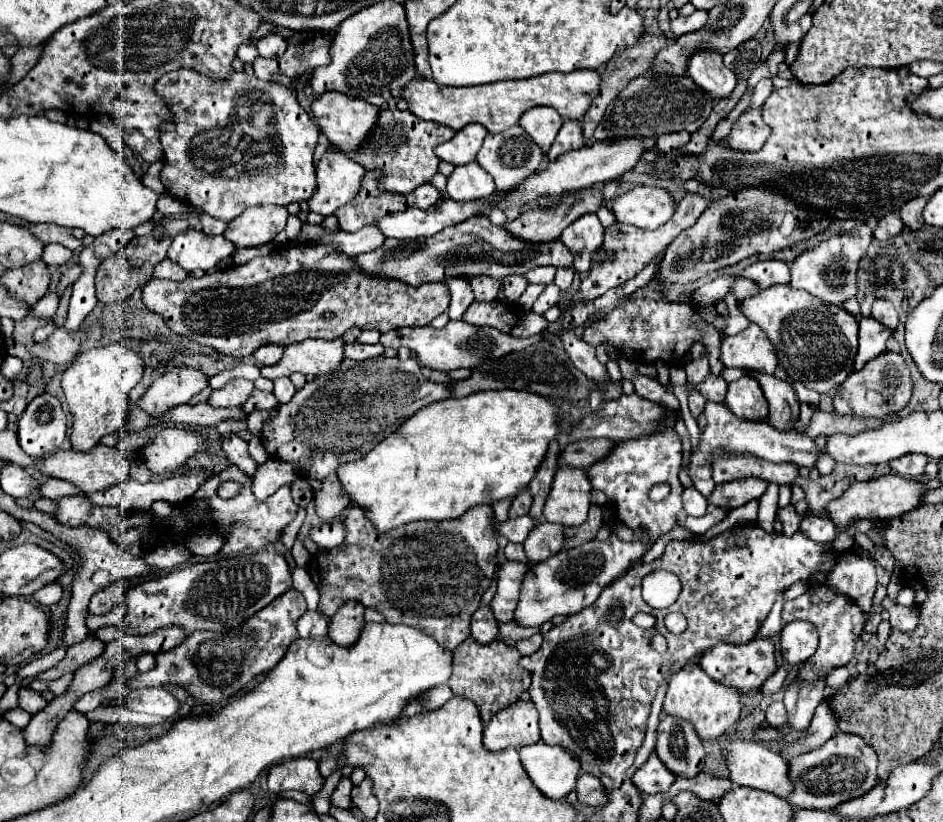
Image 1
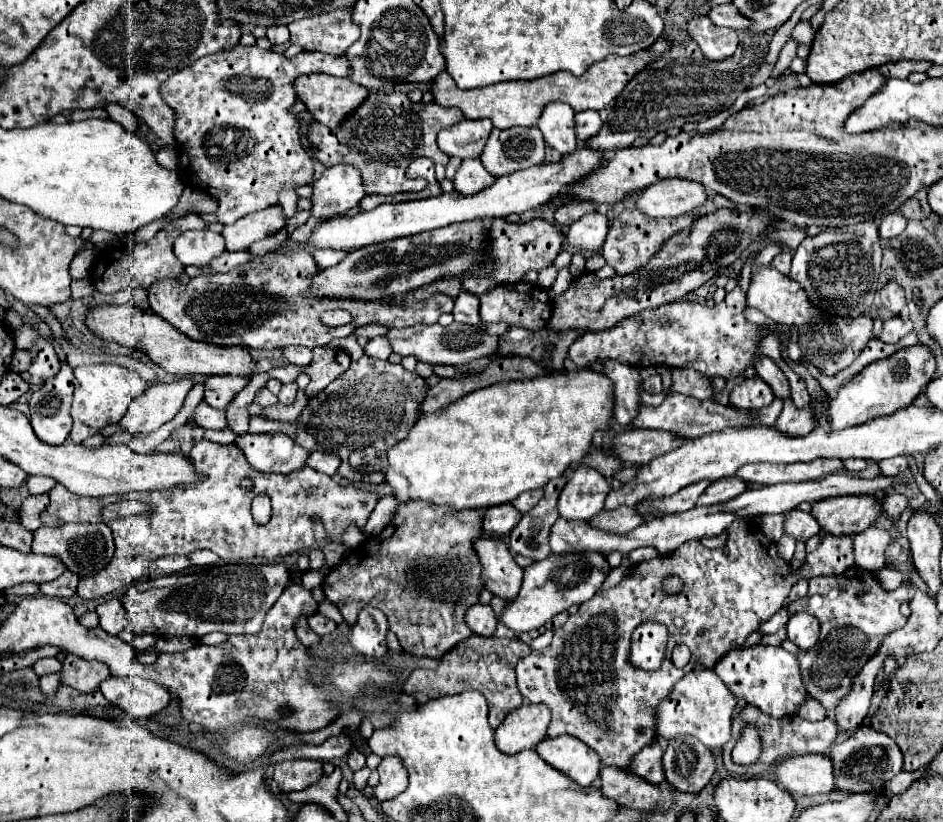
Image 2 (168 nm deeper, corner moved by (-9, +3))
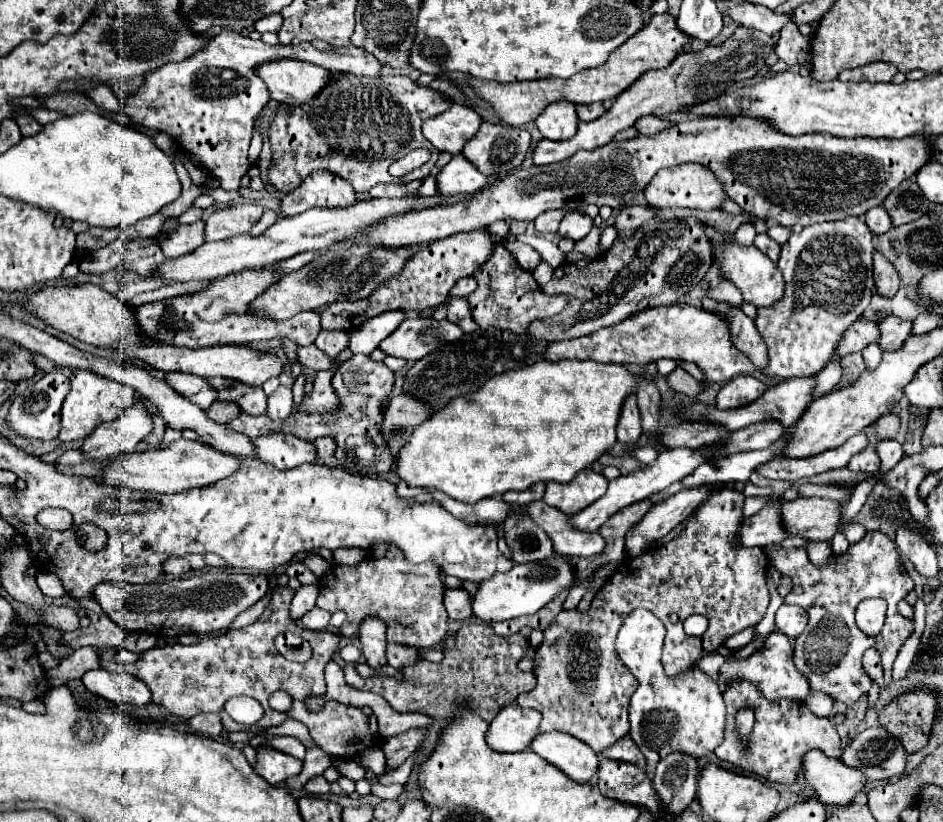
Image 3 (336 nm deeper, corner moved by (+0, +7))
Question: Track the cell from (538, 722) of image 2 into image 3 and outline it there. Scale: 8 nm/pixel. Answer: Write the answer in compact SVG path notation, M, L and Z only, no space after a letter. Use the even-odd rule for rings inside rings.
M508 704L490 722L486 744L496 752L522 752L530 746L532 738L540 733L540 712Z

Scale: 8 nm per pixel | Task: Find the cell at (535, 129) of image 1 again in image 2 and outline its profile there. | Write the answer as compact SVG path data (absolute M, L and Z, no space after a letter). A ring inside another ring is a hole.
M551 102L545 106L537 128L543 132L545 142L559 150L561 154L569 154L577 150L575 138L575 110L565 102Z

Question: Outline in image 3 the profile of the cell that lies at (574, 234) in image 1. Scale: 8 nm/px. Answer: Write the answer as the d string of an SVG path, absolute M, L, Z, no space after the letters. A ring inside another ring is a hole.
M568 212L558 228L558 234L562 238L570 238L570 240L582 240L590 230L592 230L594 222L588 214L582 212Z

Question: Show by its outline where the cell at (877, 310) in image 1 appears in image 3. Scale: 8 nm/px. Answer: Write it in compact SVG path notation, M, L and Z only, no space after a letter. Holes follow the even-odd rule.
M878 252L874 254L874 282L878 294L884 298L892 298L900 290L900 278L894 266Z

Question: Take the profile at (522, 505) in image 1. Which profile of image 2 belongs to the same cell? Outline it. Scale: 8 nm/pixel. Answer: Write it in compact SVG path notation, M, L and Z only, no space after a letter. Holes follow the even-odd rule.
M531 490L531 492L521 494L519 498L515 498L515 502L511 502L511 504L513 504L521 514L525 514L525 512L529 512L541 498L543 498L543 490Z

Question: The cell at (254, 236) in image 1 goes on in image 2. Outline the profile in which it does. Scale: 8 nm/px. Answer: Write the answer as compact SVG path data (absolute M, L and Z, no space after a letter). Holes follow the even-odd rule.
M271 206L267 210L257 210L239 218L239 222L223 226L221 236L225 238L227 252L247 250L253 242L263 240L285 226L285 212L281 206Z

